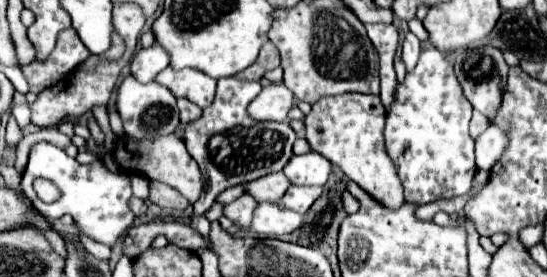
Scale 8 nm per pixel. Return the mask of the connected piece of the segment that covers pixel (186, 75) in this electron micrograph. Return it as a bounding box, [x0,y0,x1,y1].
[155,66,217,108]

